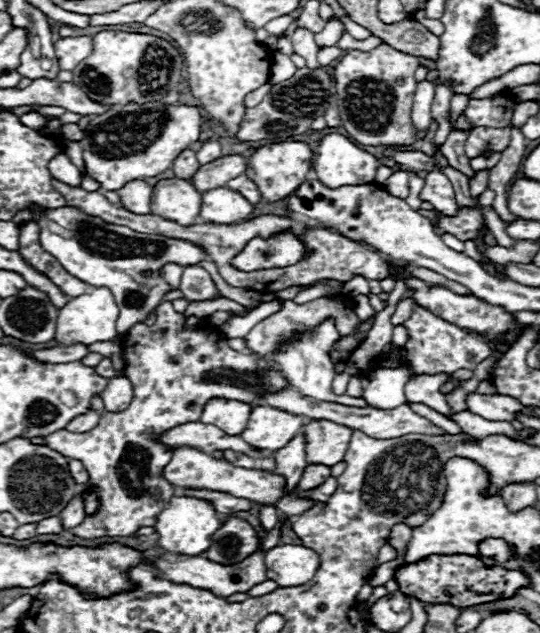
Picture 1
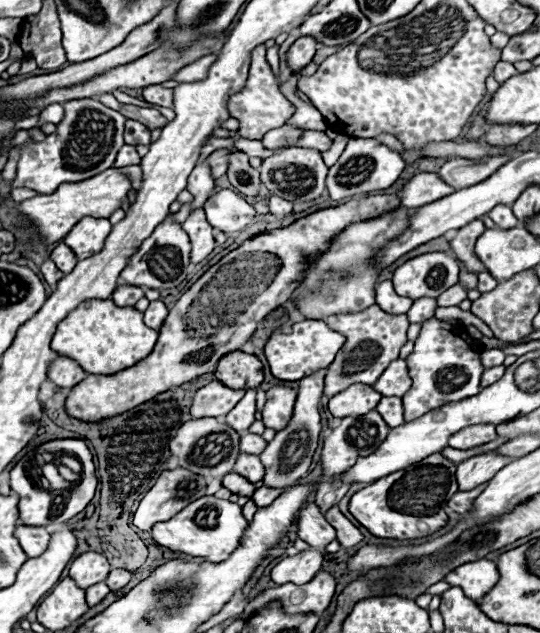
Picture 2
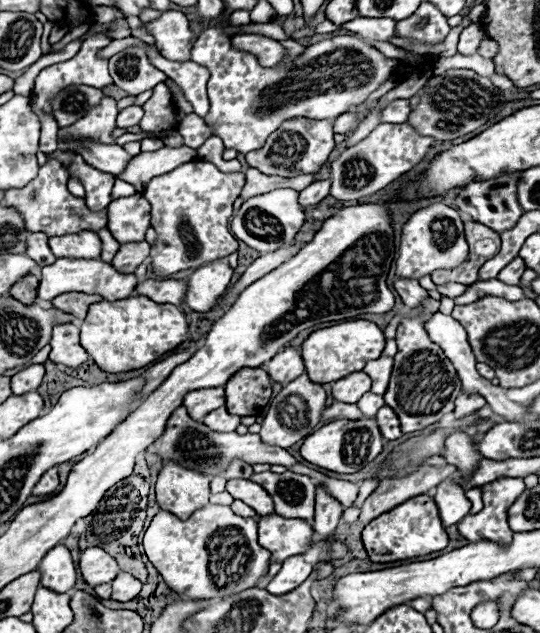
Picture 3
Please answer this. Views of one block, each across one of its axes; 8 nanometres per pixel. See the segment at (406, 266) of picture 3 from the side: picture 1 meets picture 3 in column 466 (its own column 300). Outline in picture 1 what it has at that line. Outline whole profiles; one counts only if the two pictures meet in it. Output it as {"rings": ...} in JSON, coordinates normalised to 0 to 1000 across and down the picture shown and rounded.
{"rings":[[[519,370],[504,379],[467,376],[456,385],[456,395],[437,404],[433,420],[444,427],[474,427],[500,420],[541,420],[541,414],[556,414],[563,401],[559,385],[541,370]]]}

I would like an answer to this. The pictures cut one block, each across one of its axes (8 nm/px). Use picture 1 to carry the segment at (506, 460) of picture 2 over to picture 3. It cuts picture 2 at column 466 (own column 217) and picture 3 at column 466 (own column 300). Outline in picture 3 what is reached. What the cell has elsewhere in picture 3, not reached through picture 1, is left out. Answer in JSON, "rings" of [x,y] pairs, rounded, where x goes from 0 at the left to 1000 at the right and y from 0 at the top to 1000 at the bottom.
{"rings":[[[837,755],[807,768],[804,793],[811,799],[815,821],[826,834],[837,828],[848,828],[870,809],[870,790],[859,784],[859,774],[852,768],[841,768]]]}

